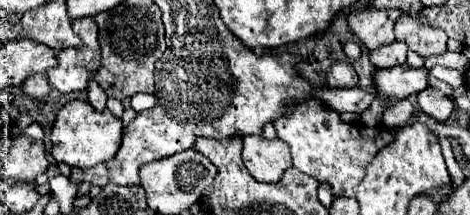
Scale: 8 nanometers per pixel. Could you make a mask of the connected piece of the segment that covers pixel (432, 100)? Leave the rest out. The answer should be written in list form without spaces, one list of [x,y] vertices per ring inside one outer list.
[[[426,88],[426,90],[418,92],[416,102],[424,114],[432,116],[438,122],[446,122],[454,110],[454,102],[446,94],[442,94],[440,90],[434,90],[434,88]]]

